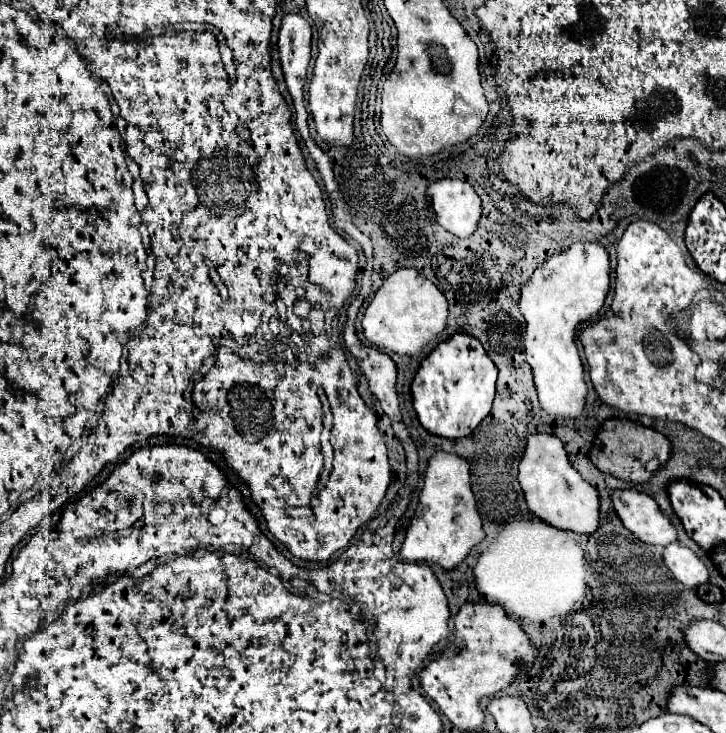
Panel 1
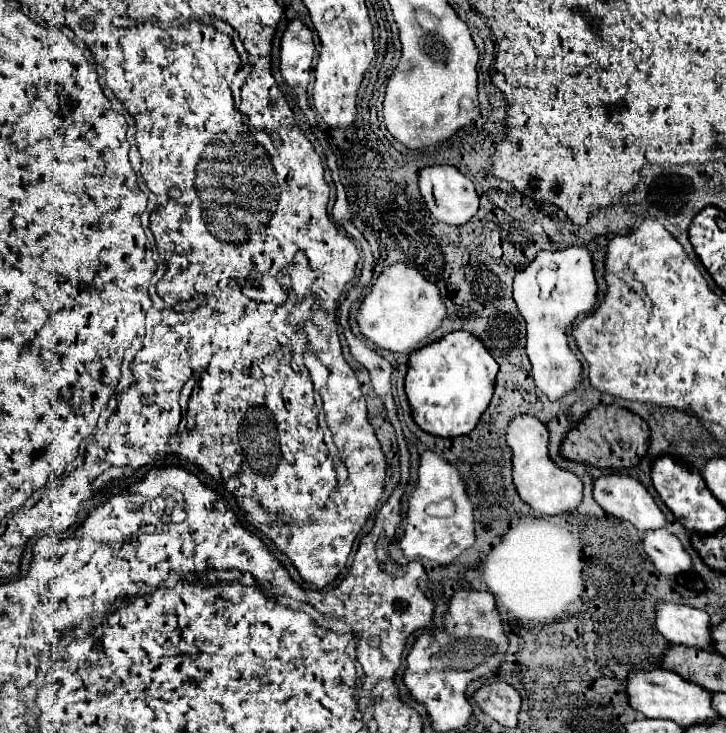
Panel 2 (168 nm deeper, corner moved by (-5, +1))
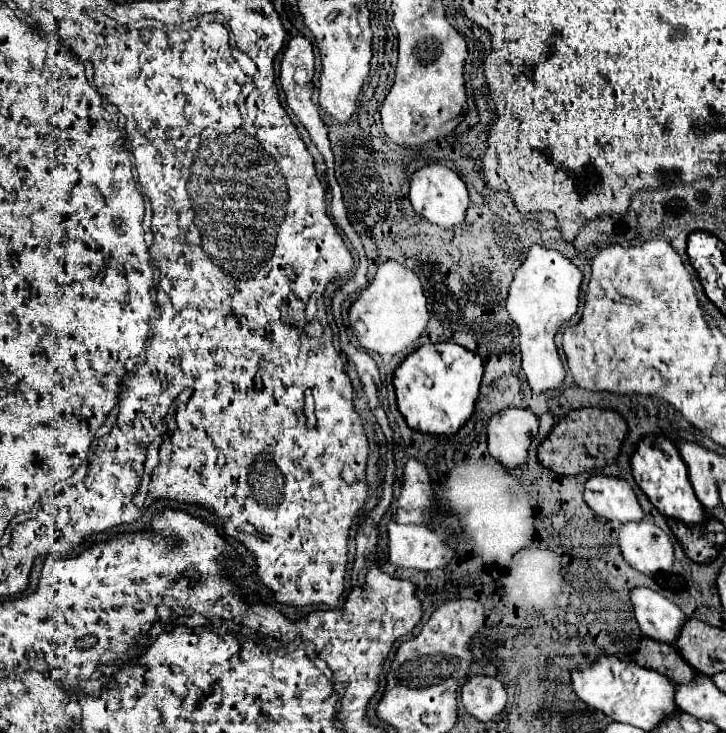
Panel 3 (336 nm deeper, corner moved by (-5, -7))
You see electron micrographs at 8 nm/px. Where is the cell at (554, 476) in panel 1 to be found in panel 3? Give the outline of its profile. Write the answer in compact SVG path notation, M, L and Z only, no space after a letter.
M508 407L490 415L486 425L488 451L506 467L526 463L530 439L538 433L538 417L522 407Z

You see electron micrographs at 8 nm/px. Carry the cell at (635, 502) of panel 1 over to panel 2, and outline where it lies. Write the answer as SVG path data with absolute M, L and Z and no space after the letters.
M604 475L604 477L598 477L594 481L594 499L600 503L600 507L606 513L630 521L642 533L666 527L666 515L660 511L660 507L652 499L652 495L646 491L646 487L634 477L628 477L628 475Z

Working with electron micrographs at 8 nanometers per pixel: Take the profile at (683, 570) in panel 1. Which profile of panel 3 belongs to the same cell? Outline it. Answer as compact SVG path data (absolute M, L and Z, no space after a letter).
M650 519L622 523L618 527L618 547L624 561L644 575L668 571L674 563L670 537Z

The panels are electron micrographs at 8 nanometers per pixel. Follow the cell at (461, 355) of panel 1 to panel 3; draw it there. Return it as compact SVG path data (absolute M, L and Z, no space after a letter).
M430 343L412 351L394 371L398 411L410 429L422 433L456 433L472 415L482 381L482 361L456 343Z

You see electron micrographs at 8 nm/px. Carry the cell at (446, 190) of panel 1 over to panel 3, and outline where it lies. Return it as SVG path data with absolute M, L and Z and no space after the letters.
M428 165L412 173L410 177L410 193L408 199L418 215L428 219L430 223L442 225L442 227L454 227L464 221L466 207L468 207L468 189L464 181L448 167L444 165Z

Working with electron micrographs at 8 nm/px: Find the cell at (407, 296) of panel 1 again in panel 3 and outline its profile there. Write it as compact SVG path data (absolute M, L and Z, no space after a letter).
M386 261L378 267L374 279L360 291L358 299L352 303L348 311L350 329L360 343L360 347L374 351L374 353L400 353L402 349L414 345L414 341L422 335L428 323L428 309L426 297L422 293L422 283L414 271L408 267Z

